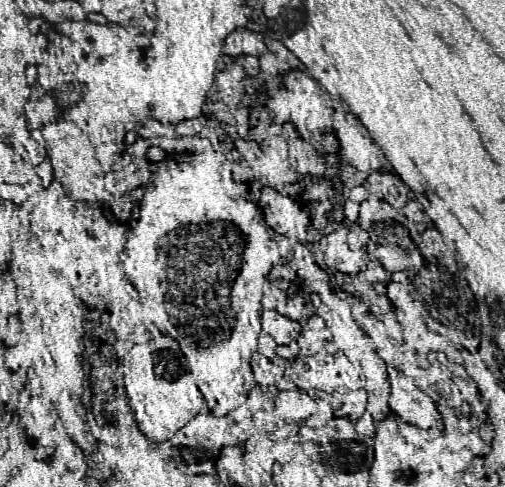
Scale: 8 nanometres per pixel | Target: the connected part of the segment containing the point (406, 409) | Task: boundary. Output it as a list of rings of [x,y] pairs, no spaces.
[[[407,376],[391,378],[391,384],[393,384],[391,410],[395,418],[433,432],[443,432],[439,406],[429,396],[425,396],[421,388],[413,384],[411,378]]]

